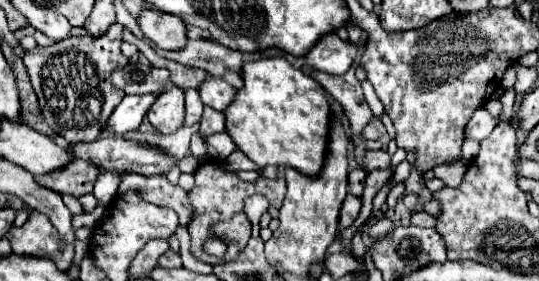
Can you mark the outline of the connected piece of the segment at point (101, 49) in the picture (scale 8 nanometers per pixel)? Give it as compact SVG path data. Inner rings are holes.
M112 23L100 37L70 37L50 47L36 47L32 53L24 55L24 65L38 95L42 117L54 133L64 137L68 143L98 139L112 107L116 107L124 97L124 93L120 93L120 89L112 89L108 81L108 73L112 69L128 65L128 59L120 51L122 31L124 27L120 23Z

